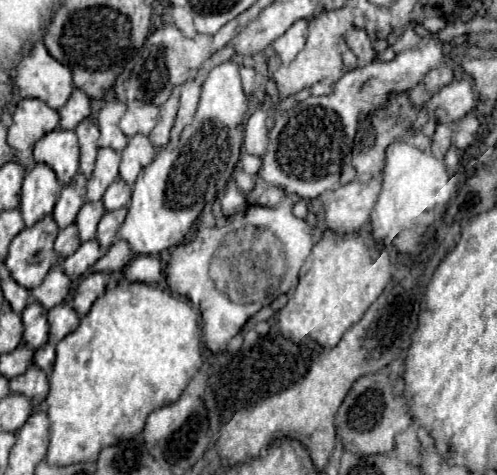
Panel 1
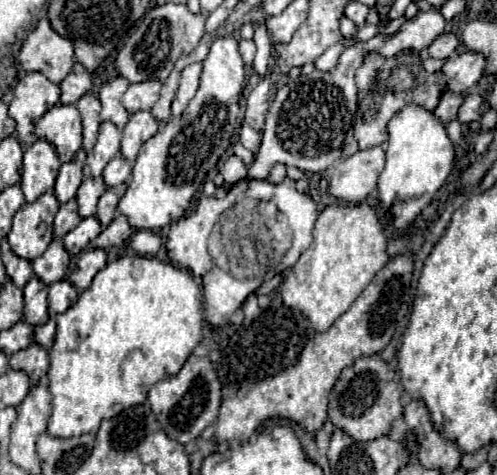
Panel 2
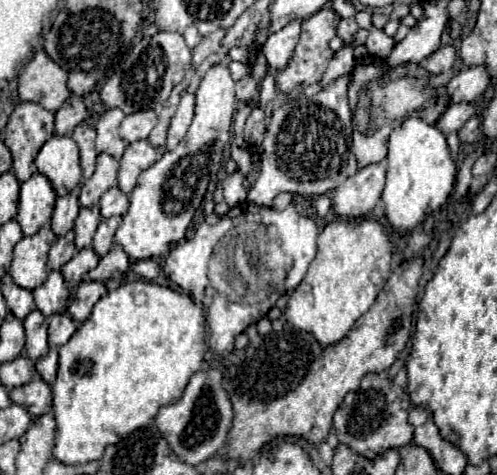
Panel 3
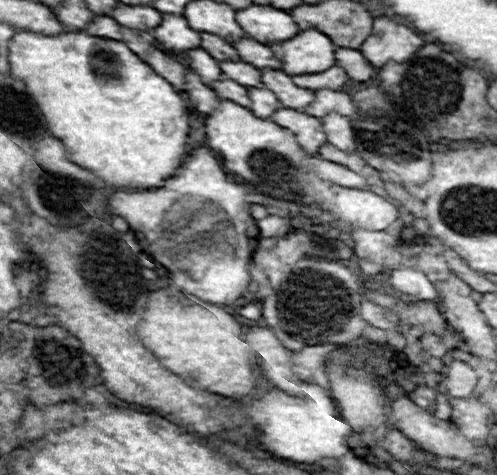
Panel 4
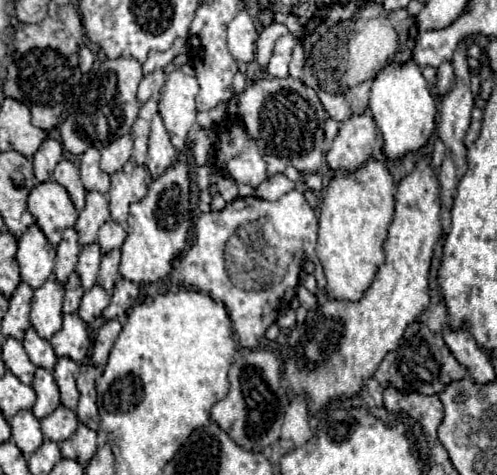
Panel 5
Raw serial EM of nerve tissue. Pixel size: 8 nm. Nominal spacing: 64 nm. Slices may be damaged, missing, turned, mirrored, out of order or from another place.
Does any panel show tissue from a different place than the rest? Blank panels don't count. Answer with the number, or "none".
none

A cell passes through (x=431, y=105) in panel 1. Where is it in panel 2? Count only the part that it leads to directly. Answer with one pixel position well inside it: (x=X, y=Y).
(x=463, y=71)

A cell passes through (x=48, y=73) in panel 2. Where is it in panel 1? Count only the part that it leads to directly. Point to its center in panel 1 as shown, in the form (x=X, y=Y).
(x=41, y=77)

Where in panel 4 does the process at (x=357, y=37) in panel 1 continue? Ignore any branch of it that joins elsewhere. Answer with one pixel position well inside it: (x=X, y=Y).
(x=434, y=346)

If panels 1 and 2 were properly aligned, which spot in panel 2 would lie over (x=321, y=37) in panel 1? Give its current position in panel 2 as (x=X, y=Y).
(x=322, y=12)

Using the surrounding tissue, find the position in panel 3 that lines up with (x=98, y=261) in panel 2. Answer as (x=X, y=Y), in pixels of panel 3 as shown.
(x=98, y=290)

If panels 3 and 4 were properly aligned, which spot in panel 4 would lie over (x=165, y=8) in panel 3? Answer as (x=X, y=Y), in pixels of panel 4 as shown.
(x=457, y=167)

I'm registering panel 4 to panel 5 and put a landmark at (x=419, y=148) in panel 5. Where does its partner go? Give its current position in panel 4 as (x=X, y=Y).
(x=267, y=435)

